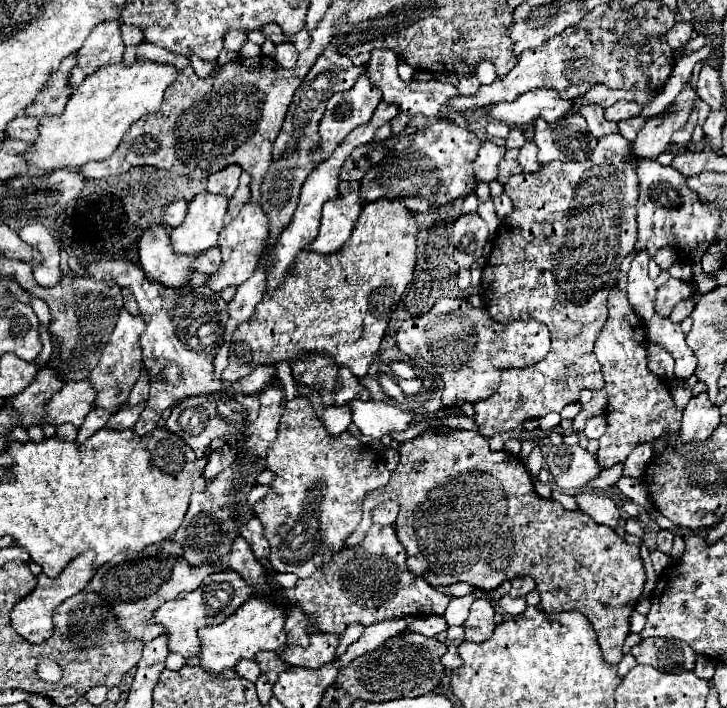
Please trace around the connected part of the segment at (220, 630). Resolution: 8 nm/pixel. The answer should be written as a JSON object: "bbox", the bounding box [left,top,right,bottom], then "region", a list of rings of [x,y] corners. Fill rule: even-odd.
{"bbox":[198,600,286,676],"region":[[[246,600],[232,616],[228,616],[222,624],[218,626],[208,626],[198,632],[200,638],[200,666],[212,674],[220,676],[224,670],[230,670],[238,664],[238,660],[254,660],[256,652],[260,650],[282,650],[286,644],[286,632],[284,632],[284,612],[276,608],[276,604],[264,604],[264,600]]]}

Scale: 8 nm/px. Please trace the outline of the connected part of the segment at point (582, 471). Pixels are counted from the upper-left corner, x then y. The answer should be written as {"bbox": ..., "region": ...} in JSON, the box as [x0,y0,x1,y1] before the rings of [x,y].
{"bbox":[544,444,602,490],"region":[[[578,444],[548,446],[544,458],[546,458],[548,472],[554,476],[554,482],[562,490],[584,488],[590,480],[594,480],[602,472],[596,454],[584,450]]]}

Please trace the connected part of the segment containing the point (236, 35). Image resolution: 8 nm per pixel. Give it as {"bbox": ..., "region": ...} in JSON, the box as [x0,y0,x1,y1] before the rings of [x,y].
{"bbox":[226,30,246,50],"region":[[[232,30],[232,32],[226,32],[226,48],[228,50],[240,50],[242,46],[244,46],[244,42],[246,42],[246,36],[244,34],[240,34],[238,30]]]}

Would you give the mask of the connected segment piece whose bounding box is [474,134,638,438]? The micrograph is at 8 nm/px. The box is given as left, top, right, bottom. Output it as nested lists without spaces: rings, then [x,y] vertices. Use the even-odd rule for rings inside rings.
[[[608,134],[606,138],[598,140],[596,148],[592,150],[592,154],[588,156],[586,162],[580,162],[580,164],[572,164],[572,162],[560,162],[560,160],[554,160],[552,164],[546,164],[546,166],[540,166],[538,172],[532,172],[532,174],[526,174],[526,172],[520,172],[520,174],[514,174],[508,184],[504,186],[504,192],[512,198],[514,202],[514,210],[510,216],[506,216],[500,226],[498,226],[498,234],[494,238],[494,246],[492,246],[492,252],[490,256],[486,258],[486,266],[482,268],[482,298],[486,302],[486,308],[490,312],[490,316],[496,320],[496,322],[502,322],[502,324],[512,324],[512,322],[526,322],[526,320],[536,320],[536,322],[544,322],[552,334],[552,348],[548,352],[548,356],[544,360],[540,360],[538,364],[534,366],[528,366],[528,368],[508,368],[508,370],[502,370],[502,376],[500,376],[500,388],[496,390],[494,396],[490,396],[488,400],[482,400],[482,402],[476,402],[474,408],[476,408],[476,424],[482,428],[480,434],[490,438],[494,436],[496,432],[510,432],[510,430],[516,430],[522,422],[526,420],[534,420],[534,418],[542,418],[546,416],[548,412],[562,412],[564,406],[572,404],[572,402],[578,402],[578,394],[580,390],[588,388],[588,390],[602,390],[604,388],[604,378],[602,378],[602,372],[600,372],[600,364],[592,352],[594,348],[594,340],[596,336],[600,334],[604,322],[606,322],[606,316],[608,316],[608,308],[606,308],[606,302],[608,302],[608,296],[610,292],[614,290],[614,284],[616,284],[616,274],[620,272],[620,264],[626,256],[630,256],[634,252],[634,244],[636,244],[636,202],[638,202],[638,176],[636,176],[636,158],[632,154],[632,142],[628,142],[622,134]]]

